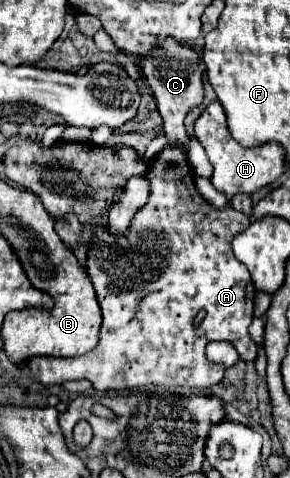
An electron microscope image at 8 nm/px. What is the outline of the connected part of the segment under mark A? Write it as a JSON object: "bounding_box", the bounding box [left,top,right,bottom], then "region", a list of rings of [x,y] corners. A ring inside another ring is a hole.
{"bounding_box":[26,148,258,392],"region":[[[166,148],[166,152],[162,152],[162,156],[156,160],[156,166],[148,170],[150,198],[146,206],[136,212],[130,228],[124,234],[112,236],[108,226],[94,230],[84,270],[90,276],[92,286],[96,288],[96,298],[104,318],[98,346],[78,358],[40,356],[28,360],[26,366],[32,372],[32,378],[46,386],[62,384],[66,380],[88,380],[98,392],[126,390],[148,384],[172,390],[206,390],[218,384],[226,370],[224,364],[208,362],[206,358],[208,332],[210,342],[232,342],[244,362],[252,362],[256,358],[258,348],[248,336],[256,290],[250,280],[248,268],[238,262],[232,252],[232,238],[250,226],[250,218],[242,212],[232,210],[230,206],[218,210],[210,202],[206,202],[198,194],[190,178],[190,166],[184,158],[186,156],[180,148]],[[198,310],[206,310],[206,318],[200,326],[194,326]]]}

